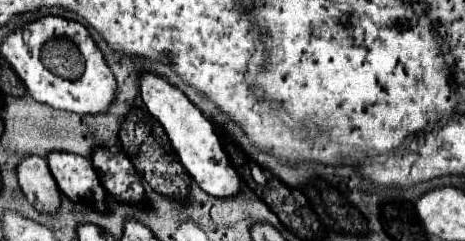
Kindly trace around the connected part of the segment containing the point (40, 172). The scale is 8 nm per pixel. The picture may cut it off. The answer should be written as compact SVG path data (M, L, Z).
M28 156L18 166L18 180L26 200L40 212L56 214L62 194L48 168L48 162L40 156Z

